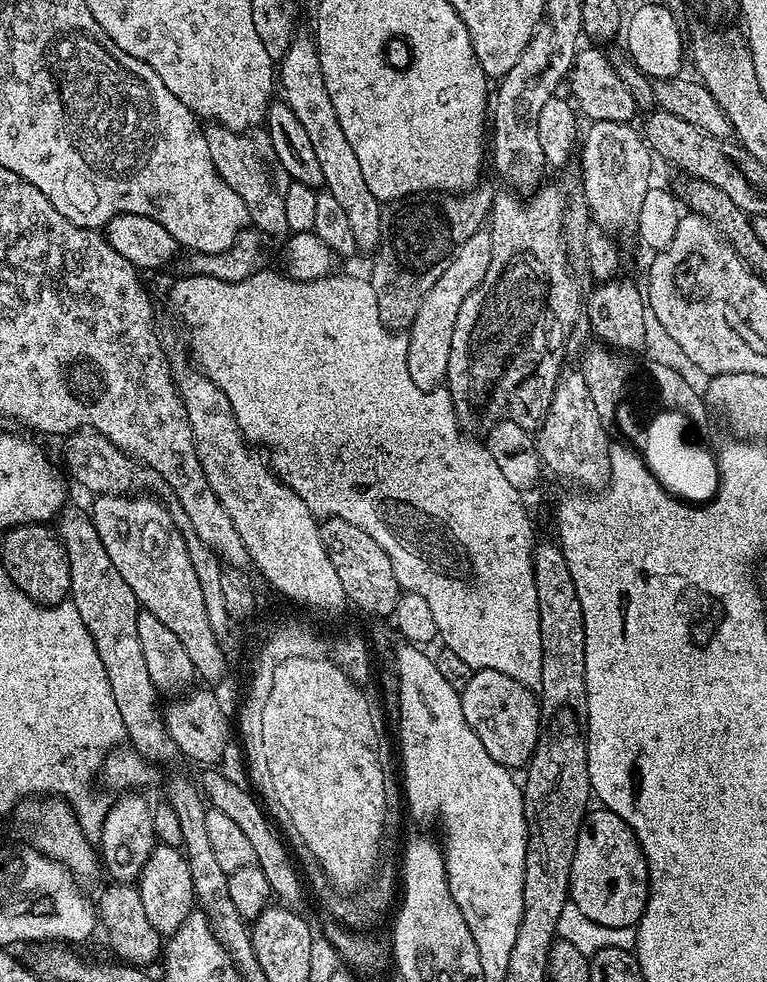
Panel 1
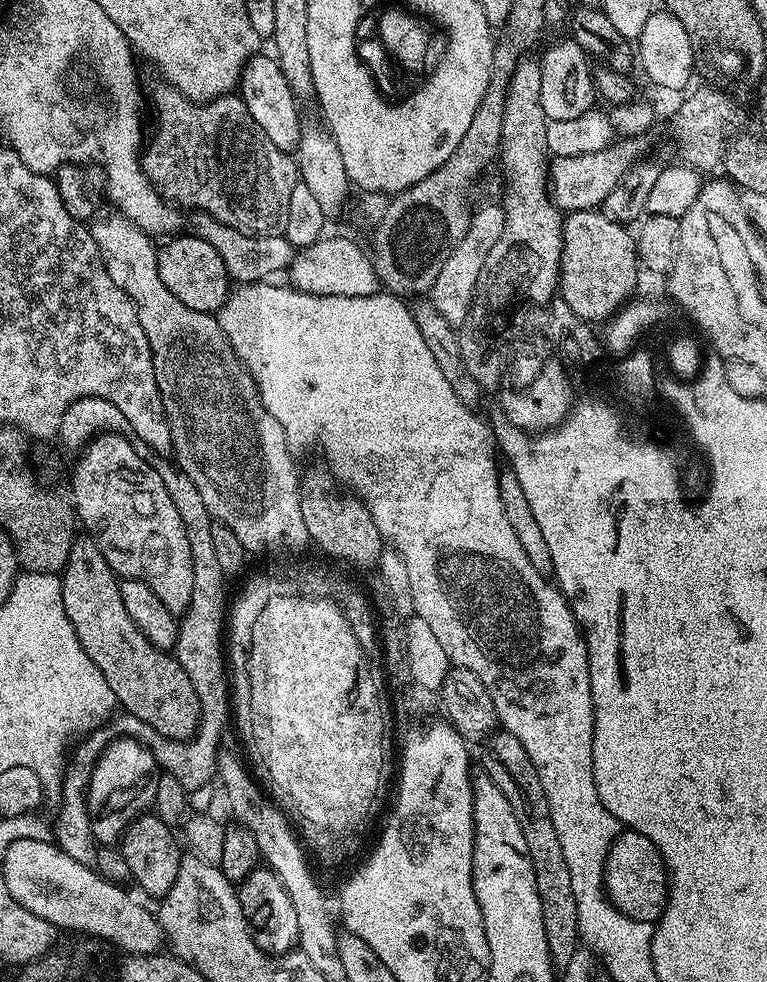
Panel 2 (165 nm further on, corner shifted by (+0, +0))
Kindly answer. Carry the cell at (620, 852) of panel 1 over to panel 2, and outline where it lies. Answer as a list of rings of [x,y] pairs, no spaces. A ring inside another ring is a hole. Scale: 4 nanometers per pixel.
[[[631,830],[621,831],[604,863],[604,891],[608,893],[608,901],[626,918],[651,925],[659,921],[668,901],[668,867],[650,838]]]

